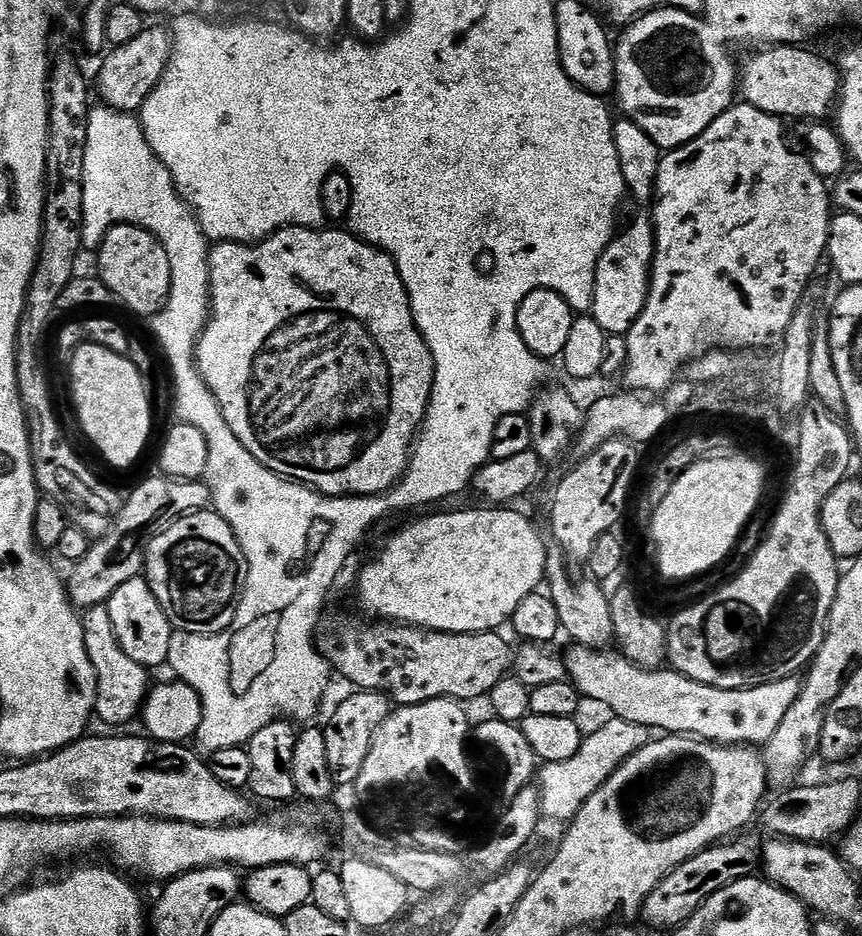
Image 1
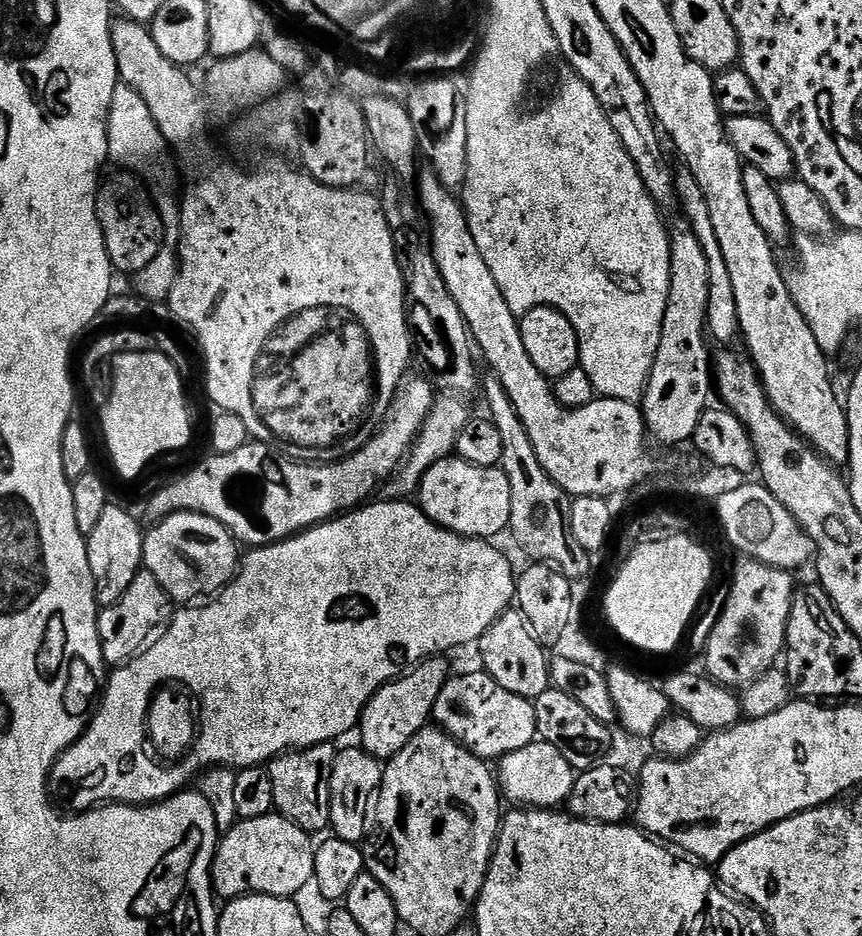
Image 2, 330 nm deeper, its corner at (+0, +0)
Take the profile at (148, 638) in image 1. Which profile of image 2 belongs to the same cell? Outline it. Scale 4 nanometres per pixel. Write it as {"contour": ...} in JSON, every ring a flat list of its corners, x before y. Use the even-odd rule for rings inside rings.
{"contour":[[147,570,140,571,130,582,130,588,122,594,120,601,107,605,99,613,98,634,100,635,104,664,108,666,127,664,149,643,153,633,173,615,174,608,171,606,173,607,170,597,158,582,158,578,154,578,154,574,150,574]]}

